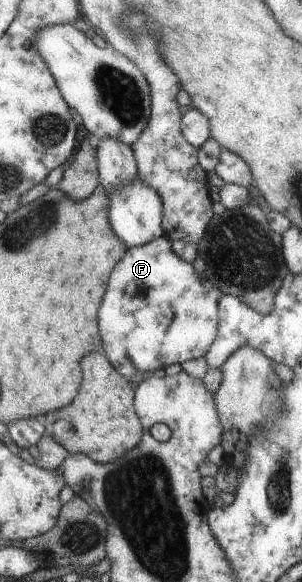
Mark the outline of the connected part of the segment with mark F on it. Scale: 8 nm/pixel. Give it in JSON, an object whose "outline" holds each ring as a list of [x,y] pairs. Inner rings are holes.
{"outline":[[[162,235],[142,246],[126,248],[125,255],[114,265],[106,283],[106,293],[98,309],[98,329],[102,349],[110,366],[127,379],[136,373],[145,374],[164,365],[204,356],[214,340],[217,329],[217,299],[222,293],[206,279],[198,276],[191,263],[182,261],[171,249],[171,242]]]}

